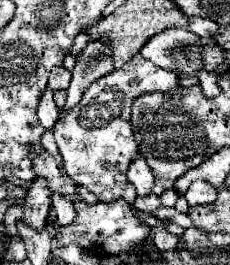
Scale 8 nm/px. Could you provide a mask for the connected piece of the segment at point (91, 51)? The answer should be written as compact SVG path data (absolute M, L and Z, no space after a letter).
M95 39L89 41L75 59L77 59L77 63L75 63L75 69L73 69L71 85L67 89L65 109L75 107L75 103L79 103L81 95L85 93L85 89L93 81L97 81L99 77L103 77L103 75L107 75L115 69L113 51L103 41L95 41Z

